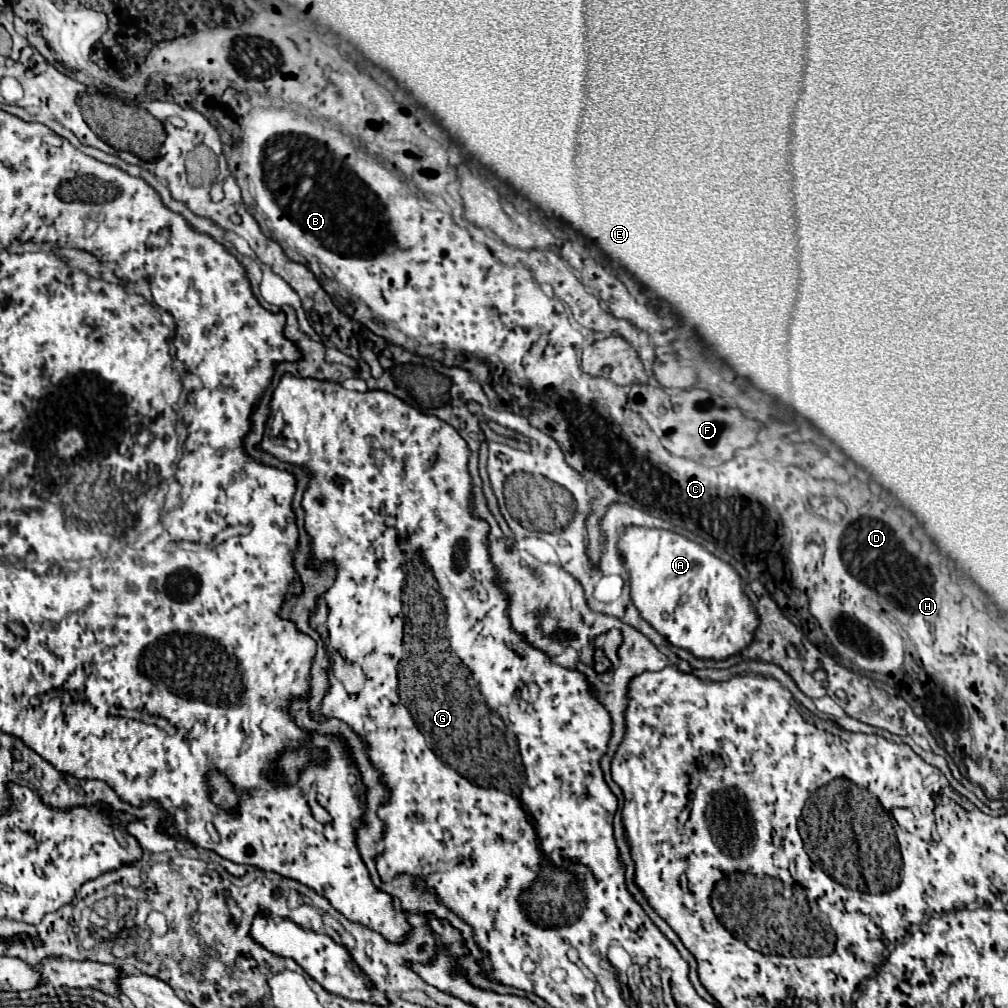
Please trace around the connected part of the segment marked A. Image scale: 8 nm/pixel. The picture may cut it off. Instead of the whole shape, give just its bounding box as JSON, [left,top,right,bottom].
[618,526,758,660]

